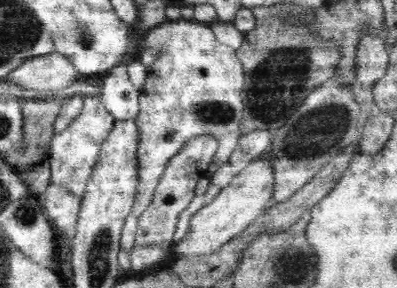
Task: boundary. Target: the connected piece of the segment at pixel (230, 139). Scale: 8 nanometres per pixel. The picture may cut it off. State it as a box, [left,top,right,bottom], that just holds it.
[121,20,245,253]

